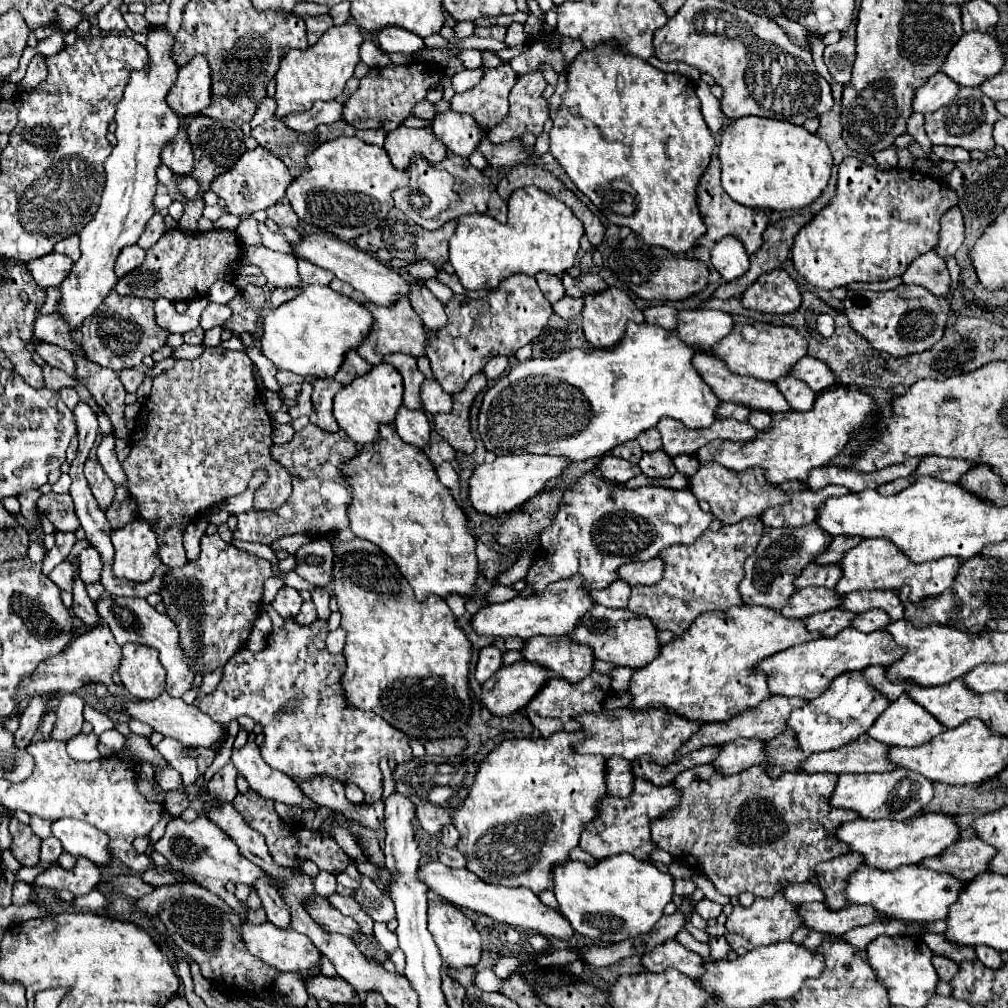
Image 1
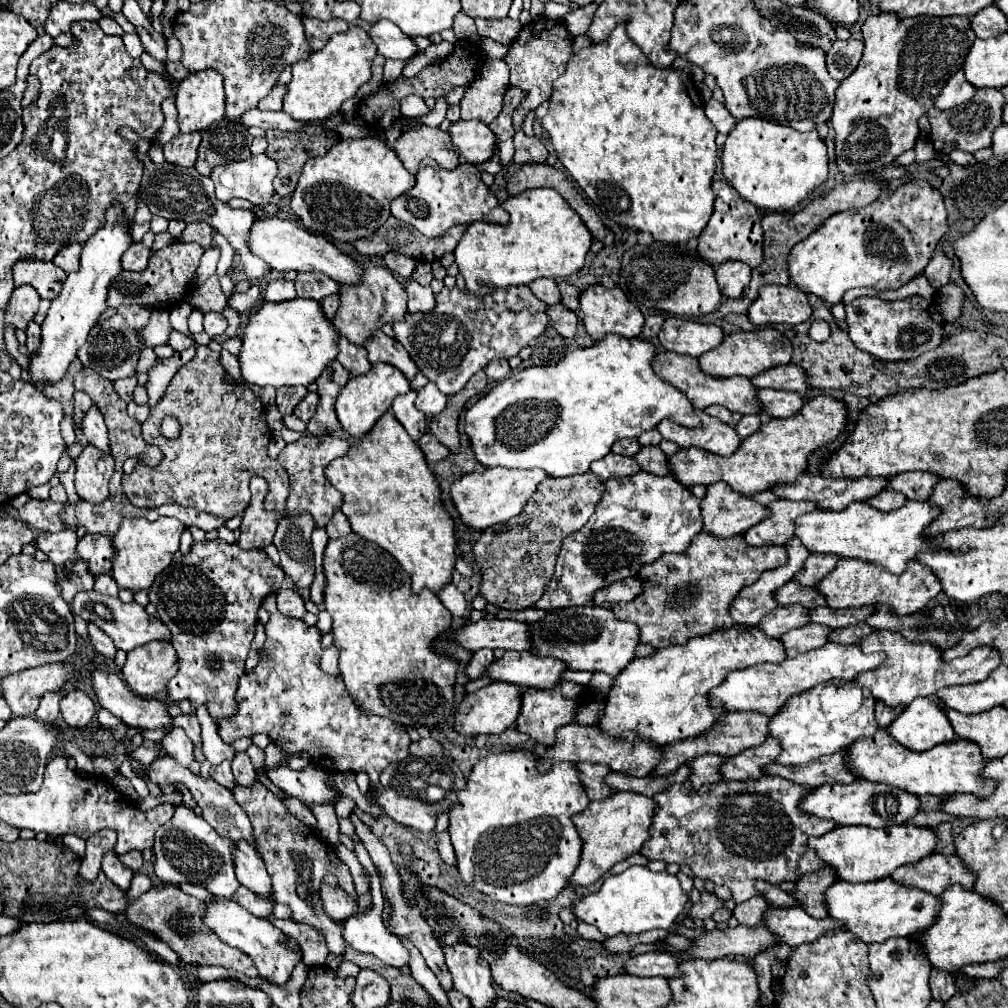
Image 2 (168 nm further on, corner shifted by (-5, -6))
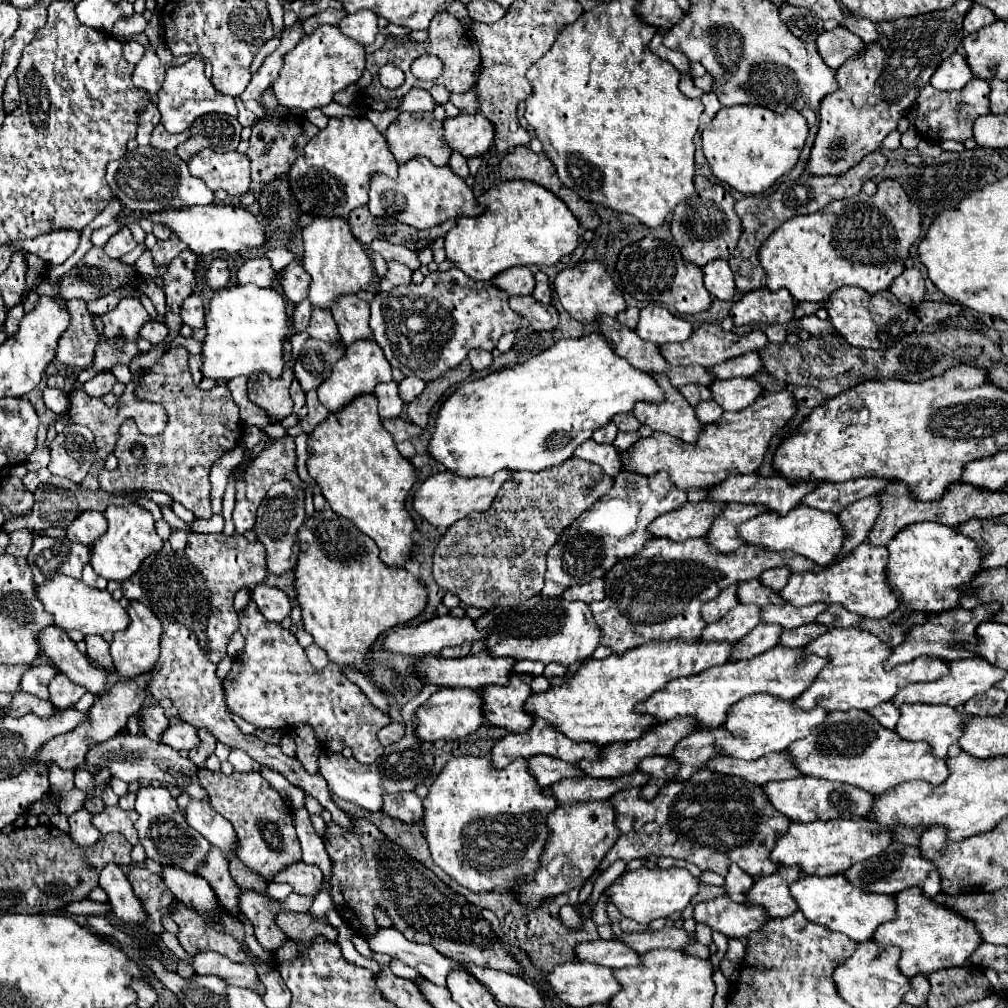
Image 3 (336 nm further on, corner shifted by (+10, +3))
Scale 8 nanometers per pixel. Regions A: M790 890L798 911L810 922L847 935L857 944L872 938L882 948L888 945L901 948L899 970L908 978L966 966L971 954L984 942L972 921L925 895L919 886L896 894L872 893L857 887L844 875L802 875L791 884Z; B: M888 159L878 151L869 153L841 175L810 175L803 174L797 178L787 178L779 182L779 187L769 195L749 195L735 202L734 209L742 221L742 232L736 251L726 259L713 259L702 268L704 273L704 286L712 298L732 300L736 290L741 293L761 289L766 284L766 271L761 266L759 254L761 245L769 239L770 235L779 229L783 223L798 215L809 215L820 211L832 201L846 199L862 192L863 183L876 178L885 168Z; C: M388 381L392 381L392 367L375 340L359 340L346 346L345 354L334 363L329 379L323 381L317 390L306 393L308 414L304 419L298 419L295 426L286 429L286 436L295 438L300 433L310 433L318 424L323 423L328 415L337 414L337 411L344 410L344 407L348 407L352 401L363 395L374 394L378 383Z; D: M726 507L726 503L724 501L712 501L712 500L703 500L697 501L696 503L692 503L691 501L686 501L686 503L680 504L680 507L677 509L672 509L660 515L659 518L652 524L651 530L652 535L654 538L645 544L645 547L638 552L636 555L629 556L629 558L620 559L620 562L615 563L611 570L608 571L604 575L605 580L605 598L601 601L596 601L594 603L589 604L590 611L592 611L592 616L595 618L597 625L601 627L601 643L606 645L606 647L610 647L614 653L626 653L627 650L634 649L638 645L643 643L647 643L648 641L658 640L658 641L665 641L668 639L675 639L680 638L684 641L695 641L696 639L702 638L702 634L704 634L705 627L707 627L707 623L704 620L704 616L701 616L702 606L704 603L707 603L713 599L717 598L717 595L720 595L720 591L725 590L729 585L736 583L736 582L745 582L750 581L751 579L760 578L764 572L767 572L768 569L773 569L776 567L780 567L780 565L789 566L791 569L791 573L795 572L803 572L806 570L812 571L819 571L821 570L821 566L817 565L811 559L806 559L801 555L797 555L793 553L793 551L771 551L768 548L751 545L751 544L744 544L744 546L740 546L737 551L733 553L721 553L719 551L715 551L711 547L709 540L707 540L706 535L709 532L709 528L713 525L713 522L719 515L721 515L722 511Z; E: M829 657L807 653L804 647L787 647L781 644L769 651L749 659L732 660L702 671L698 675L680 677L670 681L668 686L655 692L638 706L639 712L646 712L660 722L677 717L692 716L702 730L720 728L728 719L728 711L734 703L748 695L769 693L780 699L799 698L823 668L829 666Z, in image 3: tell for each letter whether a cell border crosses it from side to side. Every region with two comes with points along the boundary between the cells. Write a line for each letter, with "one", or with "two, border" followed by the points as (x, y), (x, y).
A: two, border (895, 894), (896, 914), (890, 920), (883, 922), (874, 931), (872, 938)
B: two, border (728, 260), (728, 266), (733, 275), (736, 289)
C: two, border (316, 390), (318, 400), (330, 413)
D: two, border (705, 537), (699, 536), (686, 540), (671, 539), (664, 536), (654, 538)
E: one

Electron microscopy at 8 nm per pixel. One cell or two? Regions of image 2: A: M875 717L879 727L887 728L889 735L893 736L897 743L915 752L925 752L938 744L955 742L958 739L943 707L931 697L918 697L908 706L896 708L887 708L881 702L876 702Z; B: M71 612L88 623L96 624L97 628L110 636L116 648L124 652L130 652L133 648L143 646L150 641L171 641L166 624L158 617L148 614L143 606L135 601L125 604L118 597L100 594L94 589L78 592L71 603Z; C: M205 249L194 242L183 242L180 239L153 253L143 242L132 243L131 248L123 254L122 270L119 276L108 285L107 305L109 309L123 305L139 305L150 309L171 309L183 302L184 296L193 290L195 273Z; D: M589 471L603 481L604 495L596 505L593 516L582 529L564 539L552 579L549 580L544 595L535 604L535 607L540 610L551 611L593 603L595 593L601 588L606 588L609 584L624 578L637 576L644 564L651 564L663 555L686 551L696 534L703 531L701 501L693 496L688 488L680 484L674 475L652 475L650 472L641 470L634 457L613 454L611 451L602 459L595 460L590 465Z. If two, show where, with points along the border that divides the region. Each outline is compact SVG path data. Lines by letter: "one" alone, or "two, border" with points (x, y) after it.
A: two, border (905, 707), (895, 718), (888, 728)
B: one
C: two, border (152, 252), (149, 255), (147, 265), (143, 269), (139, 271), (122, 269)
D: two, border (640, 468), (633, 475), (609, 477), (603, 481)

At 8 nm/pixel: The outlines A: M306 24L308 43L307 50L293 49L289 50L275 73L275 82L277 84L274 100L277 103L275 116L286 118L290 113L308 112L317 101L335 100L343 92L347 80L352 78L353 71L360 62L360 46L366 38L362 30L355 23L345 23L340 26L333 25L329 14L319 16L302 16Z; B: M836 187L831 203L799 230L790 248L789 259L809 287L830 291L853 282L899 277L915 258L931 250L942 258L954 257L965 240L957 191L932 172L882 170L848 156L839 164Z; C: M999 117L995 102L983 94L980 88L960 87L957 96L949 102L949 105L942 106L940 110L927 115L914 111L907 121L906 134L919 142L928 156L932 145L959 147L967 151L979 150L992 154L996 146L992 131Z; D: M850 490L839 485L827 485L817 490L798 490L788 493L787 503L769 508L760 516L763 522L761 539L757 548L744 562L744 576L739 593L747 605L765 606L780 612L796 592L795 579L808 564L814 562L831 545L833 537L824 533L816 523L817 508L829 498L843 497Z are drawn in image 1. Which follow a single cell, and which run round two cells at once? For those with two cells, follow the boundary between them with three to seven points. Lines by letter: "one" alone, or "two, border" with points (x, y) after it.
A: two, border (333, 25), (314, 44), (310, 45)
B: two, border (957, 205), (953, 205), (940, 218), (938, 241), (934, 249)
C: two, border (924, 115), (923, 127), (926, 136), (932, 144)
D: two, border (813, 522), (811, 521), (800, 526), (764, 526)

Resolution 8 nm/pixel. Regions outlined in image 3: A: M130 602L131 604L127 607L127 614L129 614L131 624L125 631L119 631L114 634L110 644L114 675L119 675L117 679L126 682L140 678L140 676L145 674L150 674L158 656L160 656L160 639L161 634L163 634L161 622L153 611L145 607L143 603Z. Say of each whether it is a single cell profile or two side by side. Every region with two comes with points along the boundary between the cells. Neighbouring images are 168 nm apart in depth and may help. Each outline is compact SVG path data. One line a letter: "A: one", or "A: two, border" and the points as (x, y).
A: one

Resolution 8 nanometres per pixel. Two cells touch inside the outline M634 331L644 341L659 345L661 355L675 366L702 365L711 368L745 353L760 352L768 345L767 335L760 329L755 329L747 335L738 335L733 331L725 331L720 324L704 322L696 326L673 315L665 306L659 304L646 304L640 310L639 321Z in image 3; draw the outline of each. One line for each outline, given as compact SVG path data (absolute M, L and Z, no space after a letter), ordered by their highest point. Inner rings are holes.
M646 304L640 310L637 322L637 335L654 345L665 346L666 343L683 343L687 341L696 325L673 315L670 310L659 304Z
M710 322L699 323L694 330L693 335L683 343L666 343L660 346L661 355L669 361L671 365L688 366L702 365L702 367L714 367L724 361L729 361L734 357L745 355L750 352L760 352L768 345L767 335L760 329L755 329L747 335L738 335L733 331L725 331L720 324L714 325Z

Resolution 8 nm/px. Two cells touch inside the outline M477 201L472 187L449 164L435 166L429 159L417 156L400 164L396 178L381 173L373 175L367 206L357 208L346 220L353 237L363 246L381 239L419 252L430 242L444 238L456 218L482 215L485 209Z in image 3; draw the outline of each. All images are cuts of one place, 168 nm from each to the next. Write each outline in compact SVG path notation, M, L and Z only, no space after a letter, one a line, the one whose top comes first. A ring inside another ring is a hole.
M417 156L400 164L396 178L381 173L373 175L366 207L373 215L394 217L414 229L425 230L449 218L482 215L485 209L477 201L472 187L469 187L465 178L454 172L449 164L435 166L429 159Z
M366 206L354 210L346 220L353 237L363 246L370 245L374 239L381 239L416 252L425 250L430 242L444 238L456 222L456 218L449 218L430 229L414 229L397 218L373 215Z

